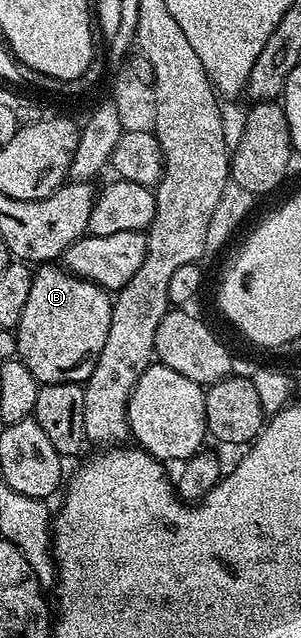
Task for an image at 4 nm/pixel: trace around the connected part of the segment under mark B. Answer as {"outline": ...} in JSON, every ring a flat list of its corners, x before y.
{"outline":[[42,263,34,269,32,279,32,292,28,295,28,304,24,307,24,315,20,315,20,323,17,327,18,334,18,357,26,364,28,371,42,385,48,383,85,383,92,375,92,367,96,367,96,359,100,359,100,351,104,351,104,339,108,339,108,323,112,323,112,297,107,290,100,288,96,283,86,281,82,277,67,271,58,263]]}

